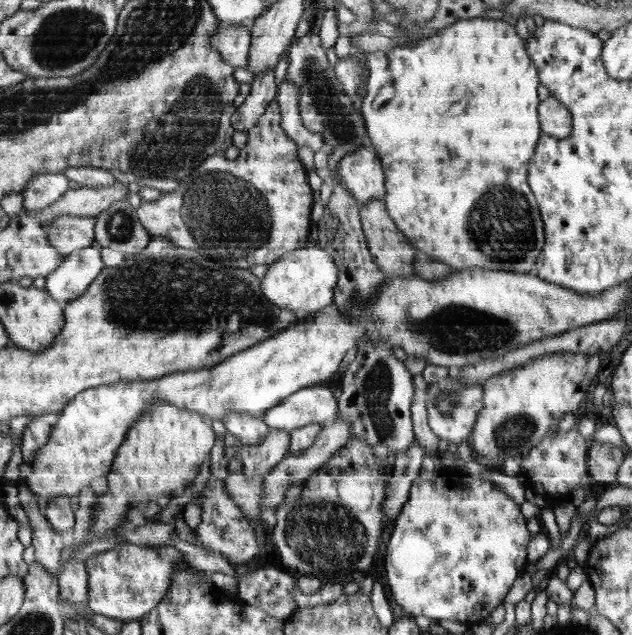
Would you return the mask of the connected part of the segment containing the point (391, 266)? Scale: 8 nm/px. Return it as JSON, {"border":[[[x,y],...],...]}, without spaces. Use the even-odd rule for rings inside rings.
{"border":[[[383,200],[363,204],[361,218],[369,250],[375,256],[375,266],[383,276],[411,276],[415,248],[407,244],[407,236],[395,228],[387,204],[383,204]]]}

